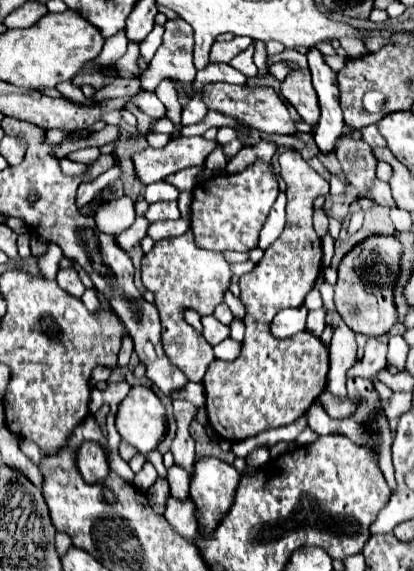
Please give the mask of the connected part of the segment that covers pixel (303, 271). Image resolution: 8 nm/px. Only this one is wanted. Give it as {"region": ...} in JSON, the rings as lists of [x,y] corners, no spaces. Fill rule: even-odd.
{"region":[[[286,149],[278,157],[280,161],[280,177],[286,183],[286,227],[282,235],[264,251],[264,257],[256,263],[256,267],[242,275],[239,287],[242,289],[239,299],[246,307],[246,335],[241,343],[240,355],[232,363],[224,363],[220,359],[214,359],[204,375],[204,389],[206,389],[206,409],[208,409],[208,423],[218,433],[218,437],[228,441],[240,441],[252,435],[258,435],[262,431],[284,427],[296,421],[308,407],[320,397],[320,393],[326,389],[326,377],[330,369],[330,357],[328,357],[328,345],[316,337],[310,335],[310,331],[300,331],[294,337],[288,339],[274,339],[270,333],[270,321],[272,317],[286,307],[300,307],[306,293],[312,289],[316,275],[322,267],[320,259],[320,237],[316,235],[312,227],[312,203],[318,195],[328,195],[330,185],[324,177],[320,177],[298,151]]]}

